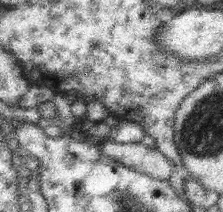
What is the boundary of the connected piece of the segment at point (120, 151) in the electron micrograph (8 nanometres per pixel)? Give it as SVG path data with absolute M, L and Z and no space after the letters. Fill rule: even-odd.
M105 140L100 142L100 148L108 157L160 180L169 181L175 170L172 161L157 147L146 147L142 142L118 143Z

